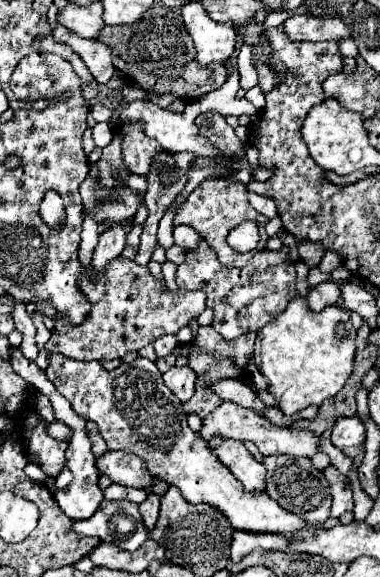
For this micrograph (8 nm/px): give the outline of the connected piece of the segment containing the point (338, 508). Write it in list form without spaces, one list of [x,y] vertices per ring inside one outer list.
[[[328,466],[328,468],[324,470],[324,474],[326,474],[326,480],[330,482],[332,496],[334,496],[332,516],[338,518],[338,516],[342,516],[344,512],[348,512],[348,510],[354,508],[352,490],[350,490],[350,486],[346,486],[346,476],[342,476],[334,466]]]

